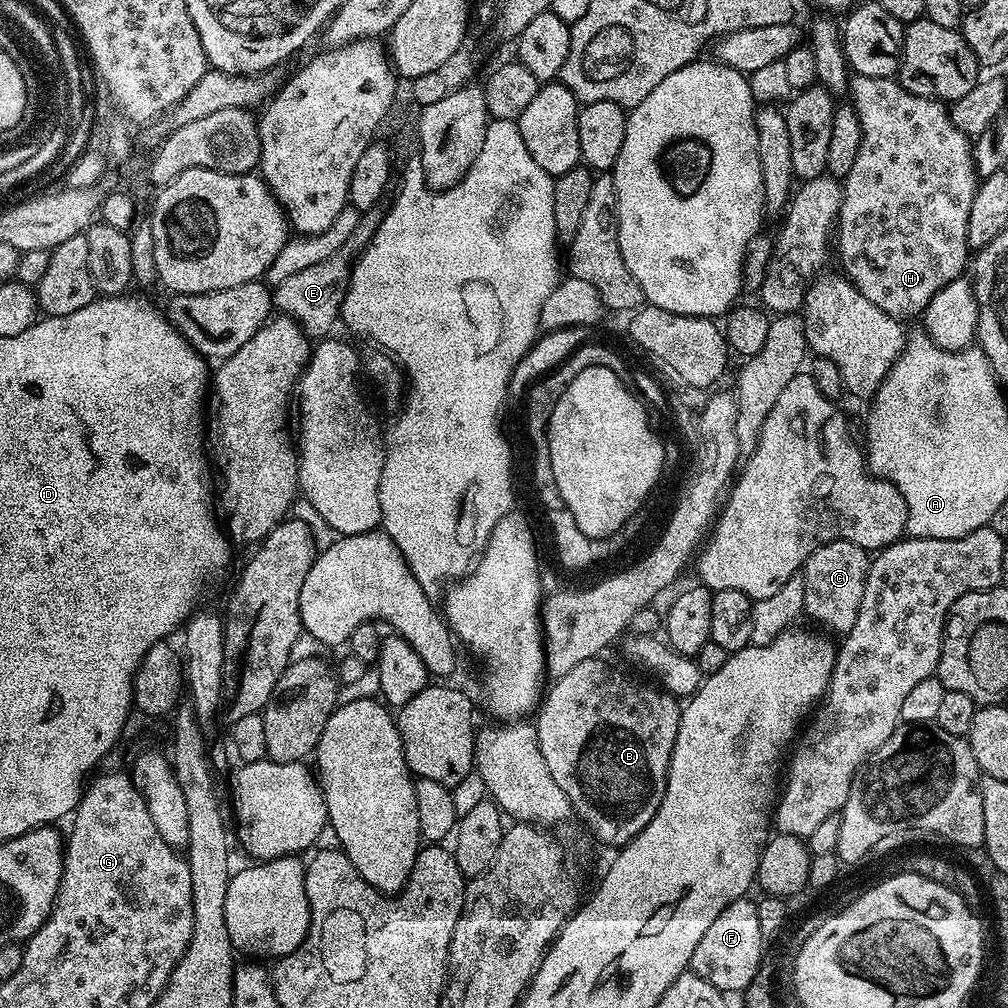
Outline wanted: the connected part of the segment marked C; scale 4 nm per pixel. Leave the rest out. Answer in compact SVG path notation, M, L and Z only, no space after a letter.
M831 540L819 544L806 558L802 569L804 578L804 610L803 615L817 620L821 629L829 633L843 634L854 626L858 618L858 606L862 606L862 590L866 590L869 549L854 542Z

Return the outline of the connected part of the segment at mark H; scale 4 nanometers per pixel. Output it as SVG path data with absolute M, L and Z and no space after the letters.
M853 75L850 80L850 103L858 114L858 122L862 122L862 146L858 146L858 158L854 158L850 174L842 177L844 197L834 233L834 244L837 249L840 247L843 275L858 289L862 298L870 298L870 302L874 302L874 306L878 306L882 314L890 314L895 320L908 322L911 316L919 317L923 313L938 290L942 290L947 283L963 277L969 267L970 249L966 238L966 222L970 220L970 202L974 202L978 183L976 167L972 161L972 140L966 134L962 134L958 126L954 126L949 109L941 101L910 94L896 78Z

